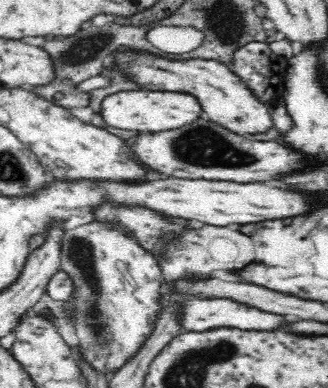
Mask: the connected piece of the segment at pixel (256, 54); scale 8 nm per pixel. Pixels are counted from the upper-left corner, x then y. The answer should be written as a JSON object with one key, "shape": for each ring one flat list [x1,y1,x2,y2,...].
{"shape":[[252,42,234,54,232,72,256,92,258,100,274,108,282,98,286,64,288,58,276,56,270,50,270,44]]}

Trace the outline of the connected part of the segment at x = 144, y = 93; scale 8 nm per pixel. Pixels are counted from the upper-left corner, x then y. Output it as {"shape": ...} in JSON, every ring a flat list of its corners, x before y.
{"shape":[[130,90,130,92,116,92,102,102,102,116,112,128,120,128,124,132,138,132,138,134,158,134,162,130,178,130,184,124,192,124,194,118,206,118,200,114,204,108,194,100,190,94,180,92,148,92,148,90]]}

